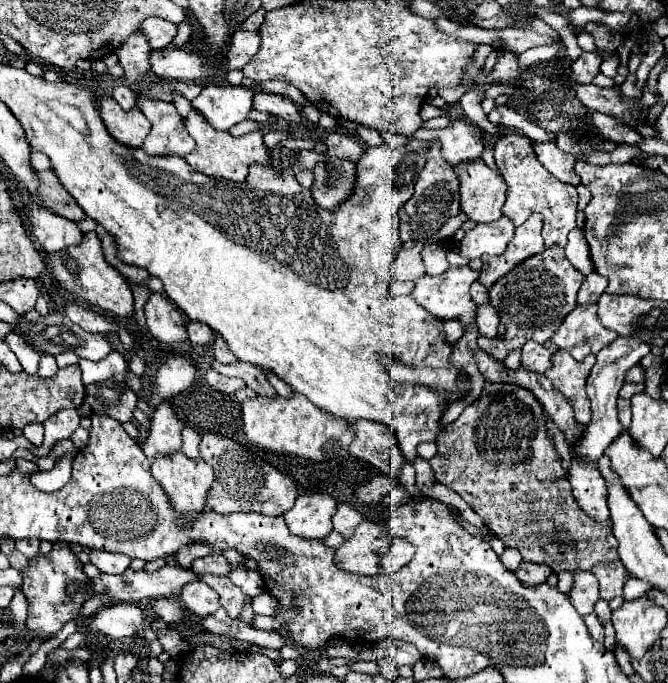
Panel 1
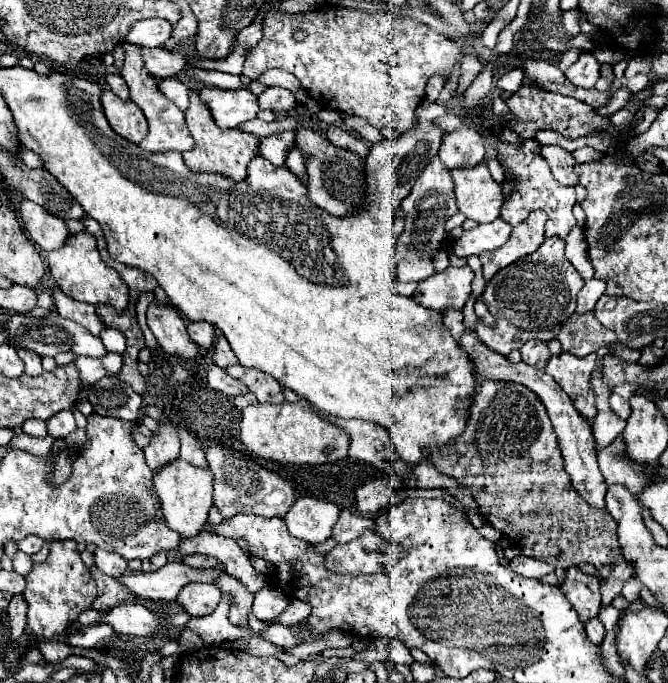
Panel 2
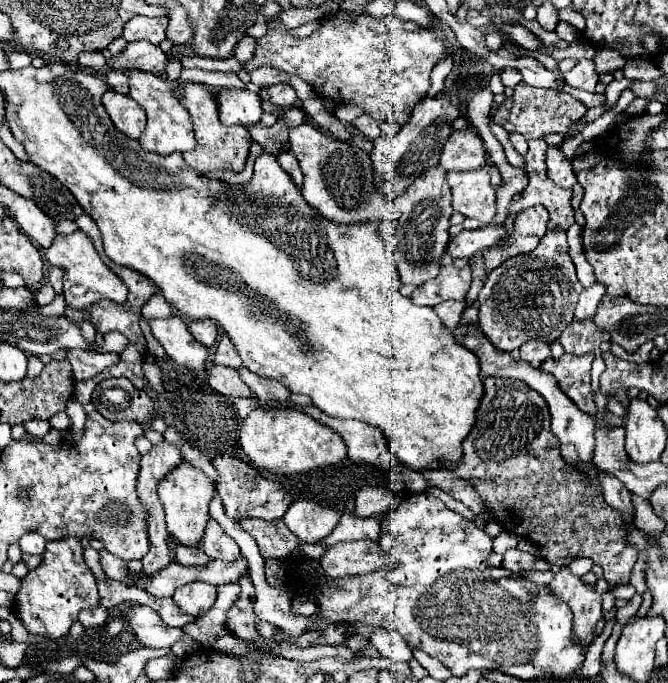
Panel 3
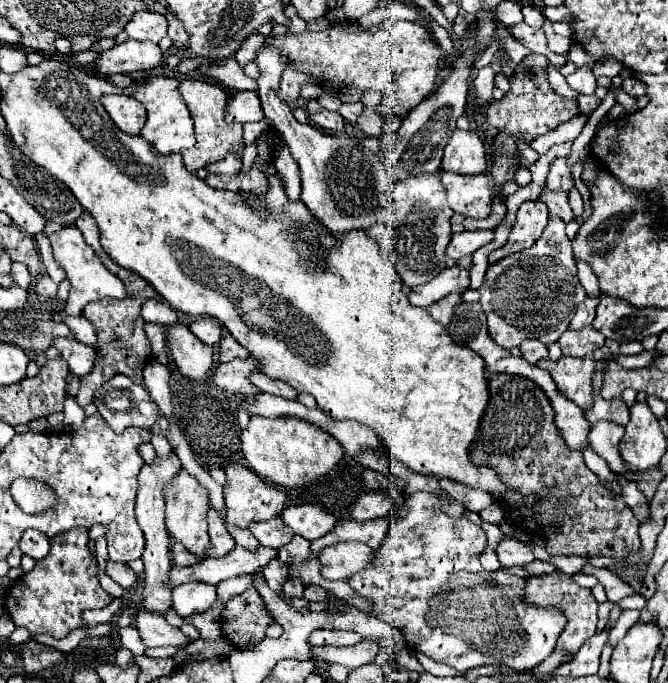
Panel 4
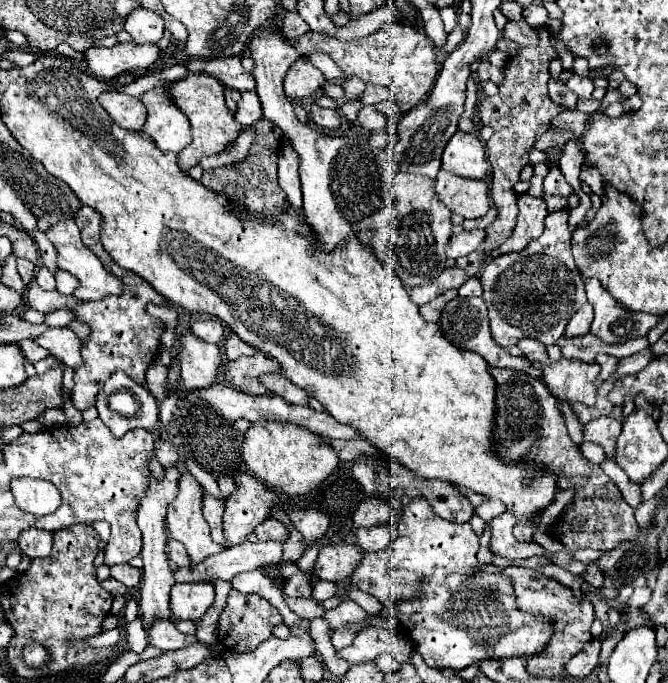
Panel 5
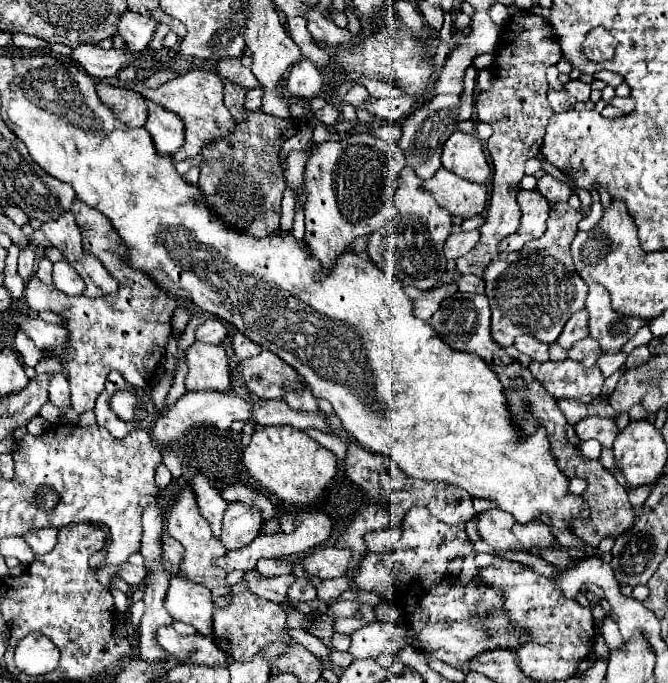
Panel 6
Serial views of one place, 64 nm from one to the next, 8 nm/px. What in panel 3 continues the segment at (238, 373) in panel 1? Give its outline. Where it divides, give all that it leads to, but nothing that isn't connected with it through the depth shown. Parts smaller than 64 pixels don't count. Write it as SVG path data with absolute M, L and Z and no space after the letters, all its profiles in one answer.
M240 368L240 376L254 390L254 396L260 398L260 400L280 400L280 402L286 402L290 398L290 394L292 394L282 382L276 382L272 378L262 378L262 376L246 370L246 368Z

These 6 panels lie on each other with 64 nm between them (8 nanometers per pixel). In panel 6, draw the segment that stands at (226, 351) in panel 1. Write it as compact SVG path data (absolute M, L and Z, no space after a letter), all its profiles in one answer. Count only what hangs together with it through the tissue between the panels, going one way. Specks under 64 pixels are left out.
M238 332L238 334L234 336L232 350L234 350L236 358L244 360L244 358L250 358L250 356L260 354L264 348L262 348L262 346L256 346L256 342L252 342L252 340L250 340L250 338L246 338L242 332Z

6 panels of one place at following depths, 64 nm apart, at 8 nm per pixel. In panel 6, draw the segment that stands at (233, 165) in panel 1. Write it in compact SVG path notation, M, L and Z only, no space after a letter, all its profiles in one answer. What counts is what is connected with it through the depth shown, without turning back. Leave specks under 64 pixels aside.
M190 70L186 74L176 76L174 80L168 80L164 84L160 84L158 88L148 88L142 80L136 80L132 84L132 88L136 92L140 92L144 98L152 100L154 104L174 112L180 116L180 120L184 122L184 130L186 130L186 140L184 146L172 154L172 162L180 162L186 158L192 158L196 154L200 154L202 146L214 138L222 138L222 134L228 134L230 130L234 130L234 120L230 116L230 112L226 110L222 96L224 96L224 82L218 74L214 72L206 72L206 70Z

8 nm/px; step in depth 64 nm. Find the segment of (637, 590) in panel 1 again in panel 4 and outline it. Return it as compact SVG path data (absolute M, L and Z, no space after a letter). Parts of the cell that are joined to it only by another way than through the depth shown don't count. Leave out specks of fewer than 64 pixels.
M588 563L581 570L582 573L587 575L596 576L598 578L598 582L604 586L604 590L606 590L606 596L608 596L608 600L610 602L620 602L622 598L626 598L626 596L630 596L634 590L624 582L624 580L620 580L620 578L616 578L614 574L610 574L610 570L602 570L602 568L596 568Z

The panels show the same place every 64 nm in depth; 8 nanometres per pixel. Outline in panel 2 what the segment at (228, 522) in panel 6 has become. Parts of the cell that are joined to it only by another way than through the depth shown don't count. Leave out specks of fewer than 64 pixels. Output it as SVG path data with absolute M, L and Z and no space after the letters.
M208 446L204 452L208 466L214 472L214 504L220 508L224 518L232 518L236 514L284 518L284 514L294 504L292 486L278 474L260 466L260 462L250 458L248 454L222 446Z

